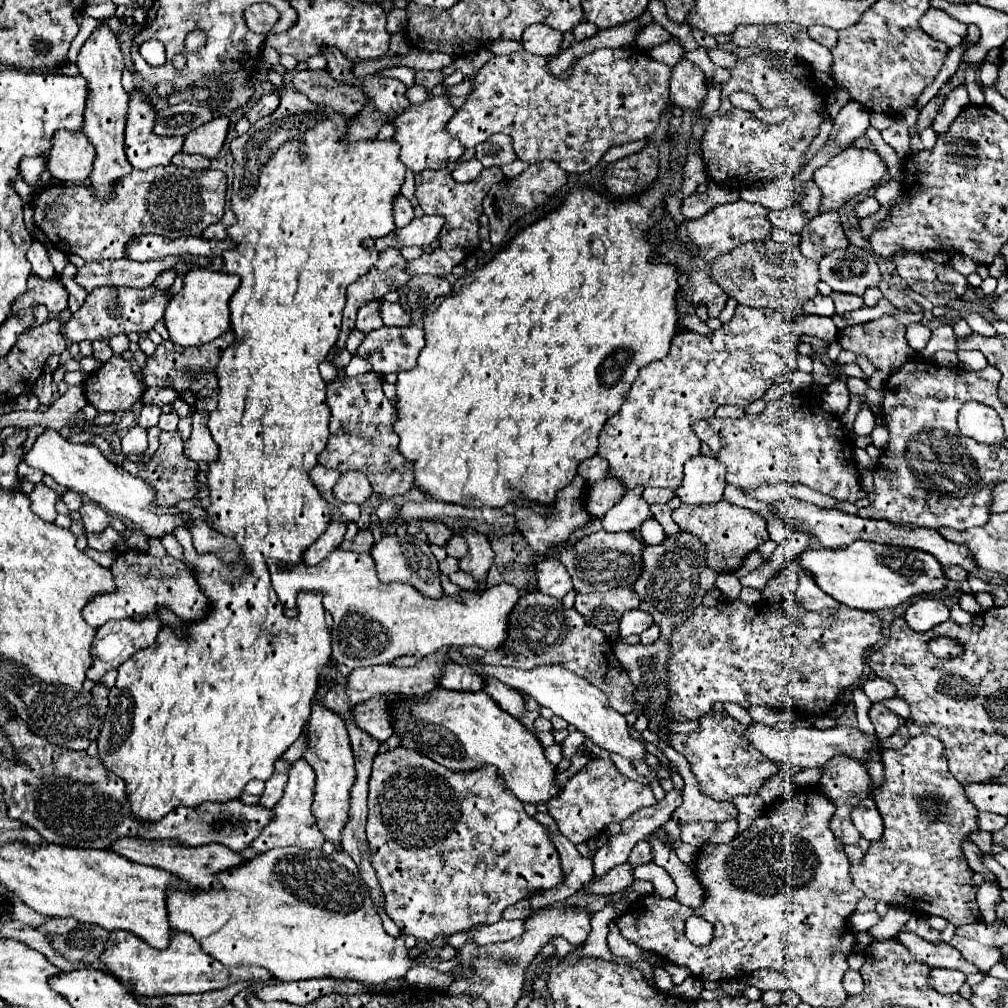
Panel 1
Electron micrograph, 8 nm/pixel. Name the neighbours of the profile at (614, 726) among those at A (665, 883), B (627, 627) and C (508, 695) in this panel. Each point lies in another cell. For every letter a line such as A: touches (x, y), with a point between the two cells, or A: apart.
A: apart
B: apart
C: touches (504, 683)

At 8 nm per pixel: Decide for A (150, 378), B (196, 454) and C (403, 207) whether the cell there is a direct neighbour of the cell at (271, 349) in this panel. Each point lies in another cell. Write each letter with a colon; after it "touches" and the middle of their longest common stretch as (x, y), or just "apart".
A: touches (216, 370)
B: touches (213, 439)
C: touches (393, 212)

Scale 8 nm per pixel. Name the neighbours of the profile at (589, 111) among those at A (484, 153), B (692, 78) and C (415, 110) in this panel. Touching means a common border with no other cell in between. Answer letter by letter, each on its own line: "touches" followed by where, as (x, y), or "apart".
A: touches (507, 135)
B: touches (668, 86)
C: touches (451, 134)

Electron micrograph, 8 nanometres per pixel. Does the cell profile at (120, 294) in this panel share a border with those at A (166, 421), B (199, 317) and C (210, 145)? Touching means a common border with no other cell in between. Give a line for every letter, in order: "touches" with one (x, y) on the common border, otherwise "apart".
A: apart
B: touches (166, 307)
C: apart

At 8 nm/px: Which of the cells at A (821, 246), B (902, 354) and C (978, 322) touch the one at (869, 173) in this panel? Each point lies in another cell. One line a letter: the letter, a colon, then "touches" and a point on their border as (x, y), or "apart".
A: touches (827, 211)
B: apart
C: apart

